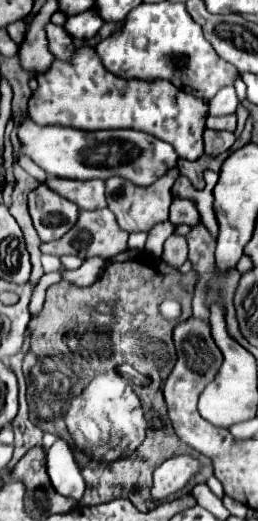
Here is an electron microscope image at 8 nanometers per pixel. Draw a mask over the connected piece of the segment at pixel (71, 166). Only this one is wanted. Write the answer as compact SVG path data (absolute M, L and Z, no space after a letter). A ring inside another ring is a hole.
M25 120L17 132L23 142L23 152L41 166L49 176L59 178L77 178L77 180L107 180L111 176L121 176L135 186L151 186L161 178L167 168L175 166L175 150L153 138L151 134L139 130L97 130L97 132L79 132L63 126L35 126L33 120Z

